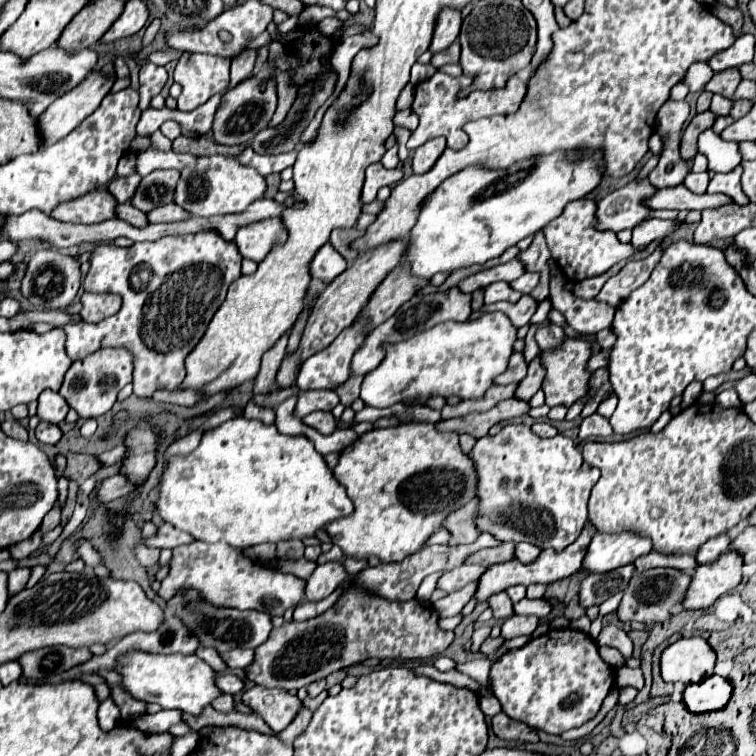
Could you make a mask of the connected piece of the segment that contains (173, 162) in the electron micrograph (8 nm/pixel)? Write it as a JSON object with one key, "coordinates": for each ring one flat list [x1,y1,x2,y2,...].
{"coordinates":[[148,148,138,154,136,158,136,172,140,176,148,176,158,168,176,168,182,170,186,164,194,162,196,156,192,154,176,154,176,152,162,152,156,148]]}

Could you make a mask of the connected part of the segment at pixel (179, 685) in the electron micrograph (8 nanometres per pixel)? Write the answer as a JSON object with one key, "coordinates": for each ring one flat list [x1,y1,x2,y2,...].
{"coordinates":[[128,650,116,660,116,668,120,674,122,690,130,694,134,700,156,702,164,710,182,710,188,714,200,714,204,706,220,696,220,690,214,684,214,670,202,662,198,656,184,654,148,654,142,650]]}

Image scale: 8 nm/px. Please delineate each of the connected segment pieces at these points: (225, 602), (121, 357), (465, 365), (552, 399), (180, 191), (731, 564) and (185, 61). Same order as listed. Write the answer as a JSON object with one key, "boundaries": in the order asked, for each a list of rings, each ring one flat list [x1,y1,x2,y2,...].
{"boundaries":[[[192,542,172,550,168,576,162,580,158,596,170,600,182,588,196,588,202,600,216,604,216,608,238,608,238,610,258,610,270,612,272,616,282,616,290,606,296,606,304,598,304,580,282,574,260,562,250,562,242,552,226,544,206,544]],[[100,348,98,352,74,362,64,378,60,388,62,398,70,408,78,412,80,418,96,418,106,414,114,402,118,392,132,382,132,354,126,348]],[[502,312,484,314,482,318,472,320,472,322,436,324,434,328,414,334,408,340,402,340,398,344,388,344,386,358,382,360,382,364,364,376,360,398,364,400,366,406,374,406,374,408,388,408,406,400,424,402,434,394,442,398,450,394,456,394,458,398,480,398,492,386,492,380,508,368,508,358,512,354,514,340,516,340,516,328,510,324,508,316]],[[564,336,564,342,556,350,540,350,540,364,546,370,542,390,546,396,546,404,552,406,566,406,570,408,574,402,582,400,588,394,588,382,592,372,588,370,588,360,592,356,592,342,582,338,568,338]],[[206,156,206,158,198,158,196,164,180,172,174,204,190,212,192,216,210,218,216,214,234,214,246,210,246,206,262,198,264,190,266,190,266,182,254,168,240,164,236,158]],[[724,552,712,564,696,566,690,588,682,598,682,608,704,610,716,598,734,590,742,580,742,558,736,552]],[[190,54,178,60,174,70,174,81,182,86,177,99,177,108,192,111,202,106,210,96,228,88,230,60,210,54]]]}

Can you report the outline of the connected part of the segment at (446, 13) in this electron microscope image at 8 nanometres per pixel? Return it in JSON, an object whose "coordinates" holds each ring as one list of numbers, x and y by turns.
{"coordinates":[[444,8,442,12,438,12,438,24,434,28,434,36,432,36,432,42,430,42,430,52,436,54,436,52,446,50,458,38,460,24,462,24,460,10]]}

